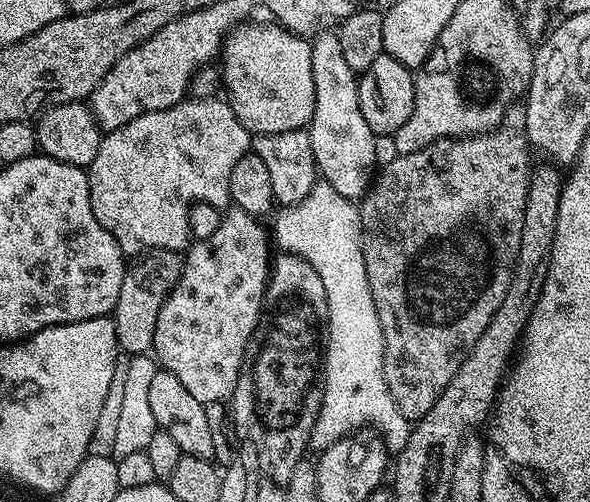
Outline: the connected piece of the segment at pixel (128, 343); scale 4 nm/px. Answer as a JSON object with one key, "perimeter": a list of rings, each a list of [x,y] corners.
{"perimeter":[[[155,249],[144,251],[130,264],[121,281],[121,297],[113,312],[117,345],[124,356],[148,354],[153,348],[153,333],[157,329],[157,313],[169,297],[169,293],[179,284],[183,272],[183,255],[177,251]]]}

